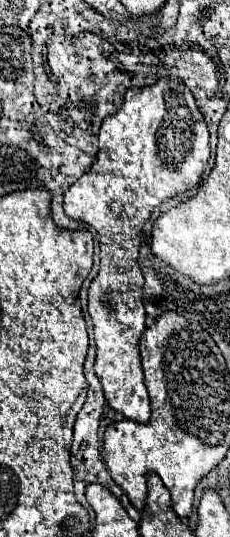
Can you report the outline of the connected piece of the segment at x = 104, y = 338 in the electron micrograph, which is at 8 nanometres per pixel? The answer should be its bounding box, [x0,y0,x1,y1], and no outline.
[64,79,210,423]

